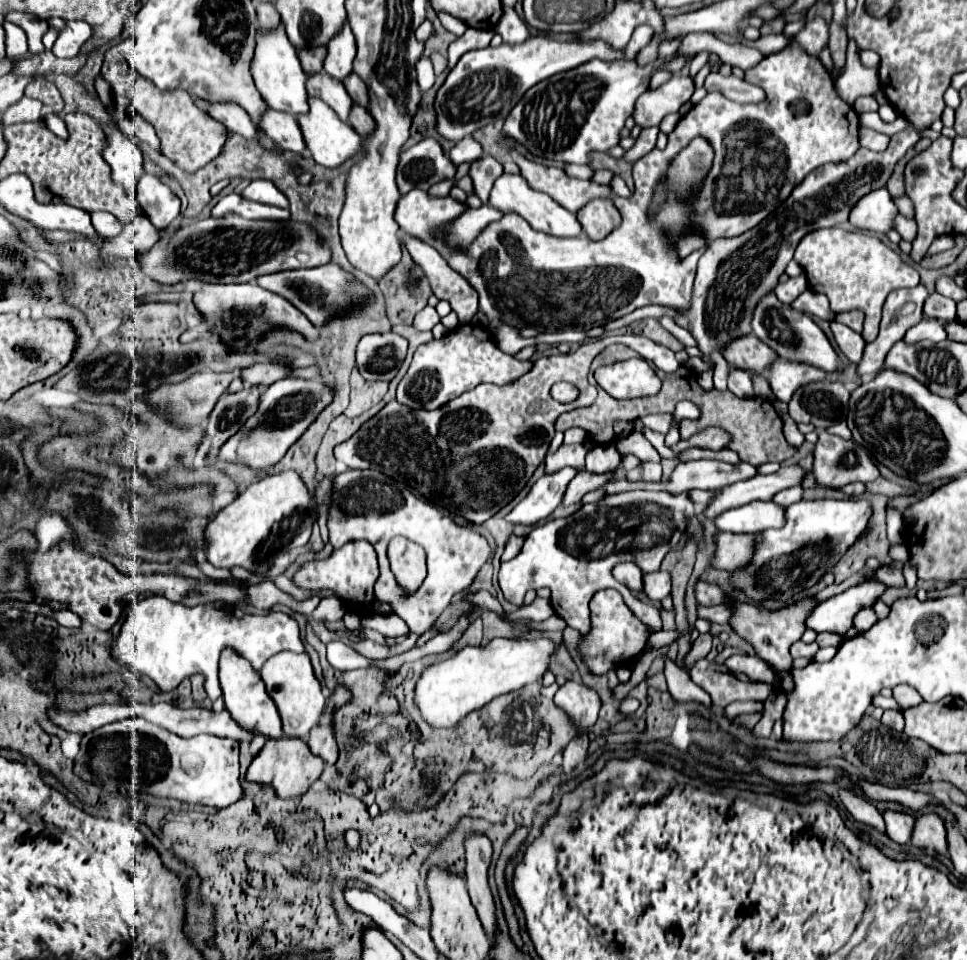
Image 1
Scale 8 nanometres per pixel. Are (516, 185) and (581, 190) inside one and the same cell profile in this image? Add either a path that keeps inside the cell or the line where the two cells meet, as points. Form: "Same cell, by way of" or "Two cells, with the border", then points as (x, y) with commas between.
Two cells, with the border (520, 174), (527, 180), (531, 189), (546, 193), (561, 207), (576, 214)

